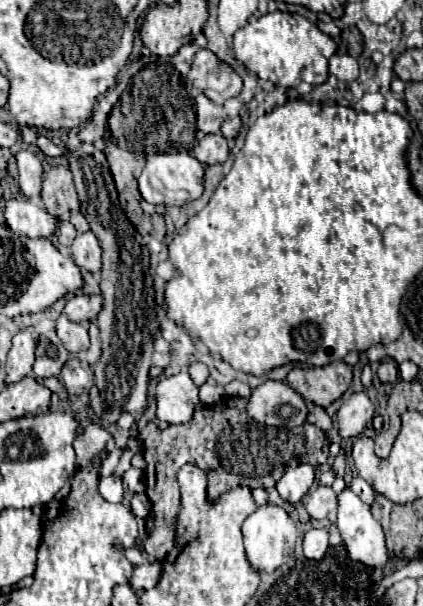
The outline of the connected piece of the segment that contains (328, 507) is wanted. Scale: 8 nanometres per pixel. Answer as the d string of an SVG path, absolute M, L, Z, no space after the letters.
M317 486L305 496L305 508L315 520L329 518L337 510L337 494L331 488Z

